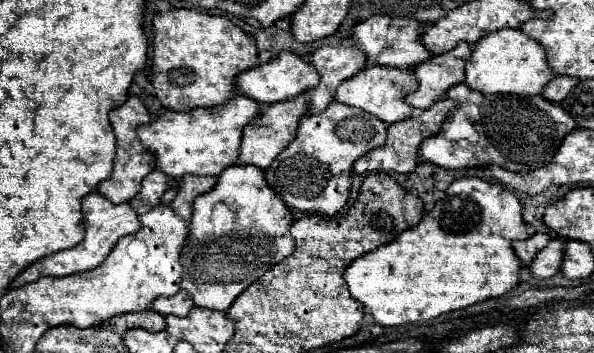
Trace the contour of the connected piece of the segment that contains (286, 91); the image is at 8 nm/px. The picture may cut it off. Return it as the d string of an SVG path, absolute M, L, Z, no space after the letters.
M281 52L275 58L271 58L267 64L261 64L257 68L245 70L243 74L237 76L237 90L239 94L247 96L247 98L255 98L255 102L259 102L261 106L267 106L271 102L283 102L283 100L291 100L299 94L303 94L305 90L313 88L319 82L319 74L315 72L315 68L311 64L307 64L301 56L295 56L291 52Z

